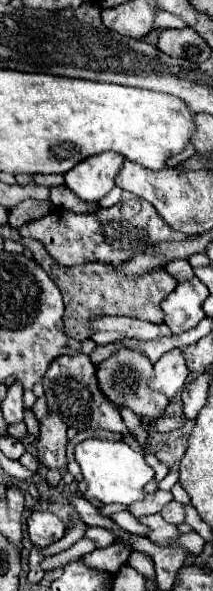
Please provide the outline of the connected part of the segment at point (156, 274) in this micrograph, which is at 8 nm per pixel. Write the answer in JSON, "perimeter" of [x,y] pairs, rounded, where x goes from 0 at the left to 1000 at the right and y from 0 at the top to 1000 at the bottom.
{"perimeter":[[[131,404],[122,415],[150,421],[160,438],[207,452],[225,469],[272,482],[272,489],[300,499],[300,513],[310,513],[300,547],[338,574],[413,577],[432,570],[423,543],[479,533],[601,533],[601,536],[648,536],[704,547],[770,547],[770,526],[751,513],[836,482],[836,475],[770,452],[732,452],[676,465],[592,465],[582,459],[535,455],[488,445],[394,445],[376,452],[282,452],[216,428],[188,408]]]}

